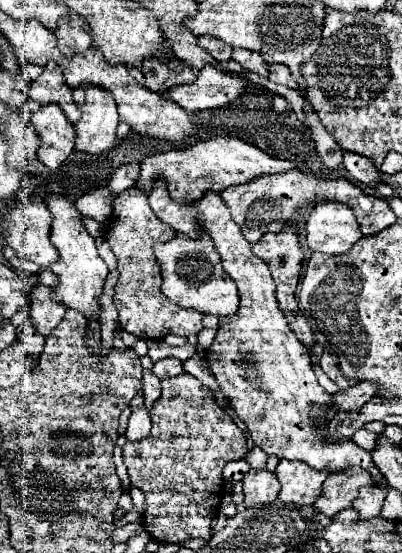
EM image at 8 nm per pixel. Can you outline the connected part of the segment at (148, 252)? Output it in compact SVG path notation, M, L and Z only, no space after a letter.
M124 190L124 194L118 194L114 200L114 212L112 220L106 228L106 240L118 260L118 282L114 292L114 304L118 308L118 322L122 330L138 336L142 340L160 340L166 334L176 336L190 336L198 334L202 330L202 314L196 310L186 310L164 298L160 284L160 266L152 254L154 240L160 238L160 242L168 242L176 232L166 222L160 222L156 214L152 214L148 206L146 194L140 194L138 190Z

